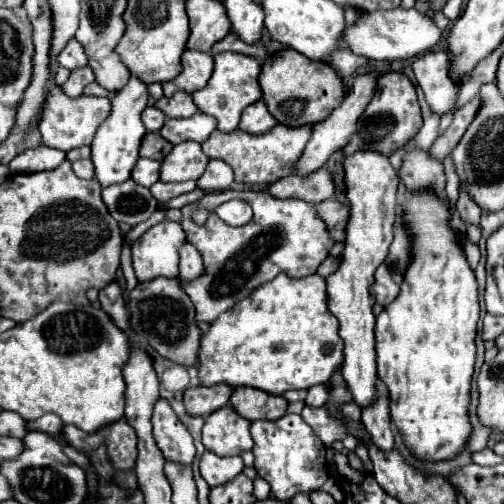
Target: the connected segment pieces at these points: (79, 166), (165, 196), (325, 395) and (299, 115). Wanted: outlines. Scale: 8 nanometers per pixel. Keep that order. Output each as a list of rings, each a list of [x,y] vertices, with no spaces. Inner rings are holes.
[[[79,159],[73,163],[73,171],[79,173],[81,179],[93,179],[93,163],[91,159]]]
[[[157,181],[153,187],[151,187],[151,193],[155,195],[155,199],[159,203],[167,203],[171,201],[173,197],[179,197],[183,193],[189,193],[193,191],[197,185],[195,181],[183,181],[183,183],[163,183],[163,181]]]
[[[313,385],[309,387],[309,395],[305,399],[305,403],[313,405],[313,407],[319,407],[319,405],[325,405],[327,399],[329,399],[329,385]]]
[[[283,49],[275,55],[269,55],[259,73],[259,85],[263,91],[263,101],[267,103],[269,113],[283,125],[307,125],[319,123],[331,115],[345,97],[343,79],[329,63],[315,63],[305,55],[299,55],[293,49]]]

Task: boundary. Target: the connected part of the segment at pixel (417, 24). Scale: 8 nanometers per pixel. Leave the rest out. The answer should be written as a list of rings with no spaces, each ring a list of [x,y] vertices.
[[[391,9],[391,11],[373,11],[373,13],[363,13],[361,19],[353,25],[353,27],[347,27],[347,47],[357,53],[357,55],[365,55],[369,59],[375,59],[375,61],[387,61],[387,63],[393,63],[393,61],[407,61],[407,59],[415,59],[427,51],[431,51],[443,37],[443,31],[435,25],[435,21],[423,13],[419,13],[417,9]]]

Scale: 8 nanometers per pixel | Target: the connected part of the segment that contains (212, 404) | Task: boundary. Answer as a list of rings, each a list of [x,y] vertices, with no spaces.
[[[225,383],[211,385],[211,387],[205,387],[205,385],[189,387],[189,389],[185,389],[183,403],[185,403],[185,407],[187,407],[187,411],[191,415],[207,417],[213,411],[221,409],[223,405],[227,405],[231,393],[233,393],[233,389],[227,387]]]

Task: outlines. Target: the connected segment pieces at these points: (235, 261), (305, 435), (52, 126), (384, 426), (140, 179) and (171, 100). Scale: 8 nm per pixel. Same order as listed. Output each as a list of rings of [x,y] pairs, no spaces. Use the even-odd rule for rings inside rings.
[[[225,189],[219,193],[207,193],[201,201],[185,205],[181,211],[181,225],[187,233],[187,241],[199,249],[205,263],[205,273],[195,279],[195,283],[183,283],[183,289],[197,309],[197,321],[211,323],[217,315],[249,297],[261,283],[275,279],[283,271],[291,277],[315,273],[335,245],[335,239],[331,239],[329,227],[319,217],[315,203],[301,199],[275,199],[267,191]],[[231,199],[241,199],[253,207],[251,223],[243,227],[229,227],[217,217],[215,209]],[[197,209],[209,211],[209,221],[203,227],[193,221],[193,211]]]
[[[287,413],[277,421],[255,421],[251,423],[251,437],[255,441],[253,455],[257,475],[271,485],[271,491],[279,501],[291,501],[297,493],[309,495],[311,491],[321,489],[329,479],[327,447],[315,439],[315,433],[303,423],[301,415]]]
[[[55,87],[55,95],[47,101],[39,133],[43,139],[43,145],[59,149],[59,151],[71,151],[81,145],[89,145],[99,129],[99,125],[109,117],[111,113],[111,101],[107,97],[79,97],[79,99],[67,99],[67,95],[61,93],[59,87]]]
[[[377,383],[377,403],[369,409],[363,409],[363,427],[369,435],[369,441],[379,449],[379,451],[391,451],[395,443],[395,433],[391,429],[391,419],[387,411],[387,389],[383,383]]]
[[[139,159],[139,163],[135,163],[131,179],[143,187],[151,187],[157,179],[159,179],[159,165],[153,159]]]
[[[177,91],[173,97],[161,97],[155,103],[157,109],[161,109],[167,117],[191,117],[197,113],[197,107],[189,93]]]

